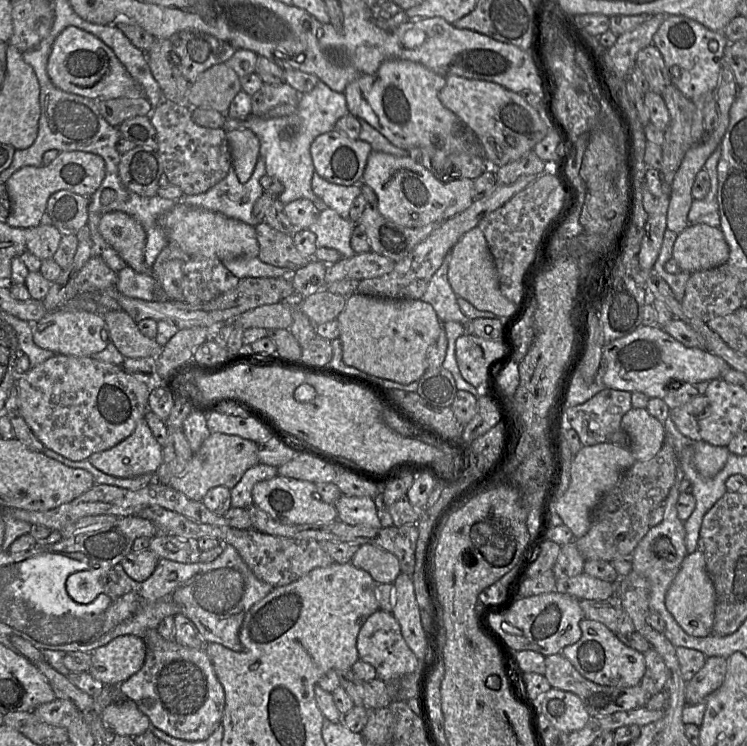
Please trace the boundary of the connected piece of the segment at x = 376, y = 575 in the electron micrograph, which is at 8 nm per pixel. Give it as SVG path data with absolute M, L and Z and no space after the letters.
M361 545L350 563L371 575L378 584L393 584L401 573L398 559L381 548Z

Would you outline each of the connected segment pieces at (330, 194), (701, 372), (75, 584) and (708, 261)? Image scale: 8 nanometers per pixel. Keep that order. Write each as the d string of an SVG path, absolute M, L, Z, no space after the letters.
M316 172L313 174L311 187L313 192L331 209L336 211L339 216L348 219L350 208L361 194L359 184L343 186L331 183Z
M643 325L625 337L606 343L603 347L603 365L603 382L607 388L642 392L649 398L661 399L674 380L696 385L720 378L730 368L720 356L705 349L686 347L660 326Z
M95 570L78 571L67 578L66 591L74 601L88 604L105 591L105 578Z
M690 224L673 246L672 259L681 271L690 273L716 268L727 263L729 246L720 228Z

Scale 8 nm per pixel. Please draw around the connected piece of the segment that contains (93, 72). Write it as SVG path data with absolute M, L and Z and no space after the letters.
M74 26L65 28L54 39L47 60L47 74L57 88L89 99L144 97L140 86L113 50L97 37Z

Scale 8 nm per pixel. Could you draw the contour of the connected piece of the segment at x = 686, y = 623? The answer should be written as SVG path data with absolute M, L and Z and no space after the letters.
M696 549L682 561L677 575L666 592L665 606L687 634L706 637L712 632L715 603L715 588L706 570L705 557Z

